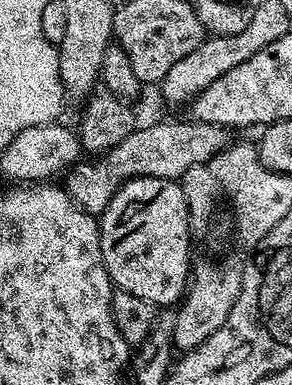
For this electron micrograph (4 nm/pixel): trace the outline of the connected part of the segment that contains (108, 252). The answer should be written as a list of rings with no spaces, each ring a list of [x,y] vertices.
[[[133,178],[123,184],[100,216],[100,233],[102,259],[117,289],[132,292],[156,308],[183,301],[192,278],[192,235],[190,209],[175,179]]]

